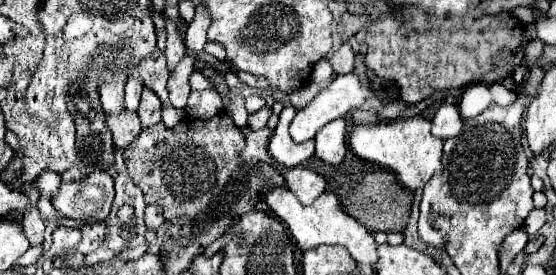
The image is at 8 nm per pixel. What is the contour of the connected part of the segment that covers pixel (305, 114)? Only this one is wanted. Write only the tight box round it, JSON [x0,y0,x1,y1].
[290,73,372,143]

